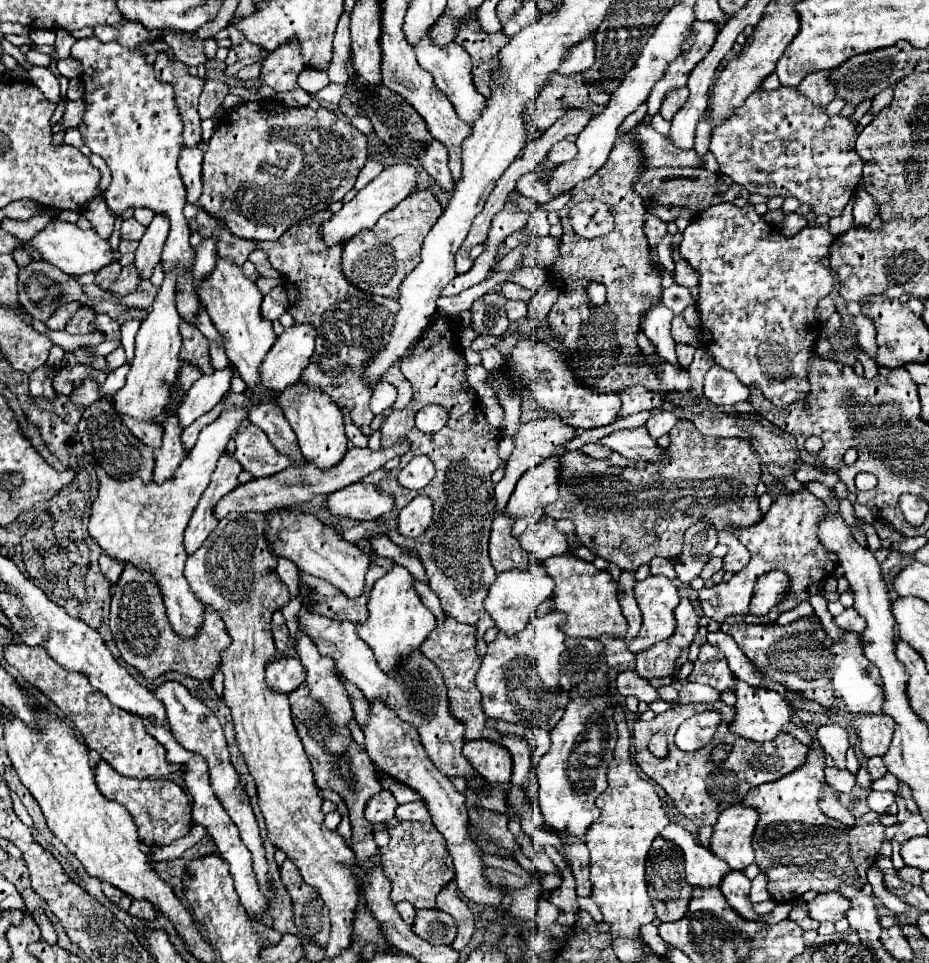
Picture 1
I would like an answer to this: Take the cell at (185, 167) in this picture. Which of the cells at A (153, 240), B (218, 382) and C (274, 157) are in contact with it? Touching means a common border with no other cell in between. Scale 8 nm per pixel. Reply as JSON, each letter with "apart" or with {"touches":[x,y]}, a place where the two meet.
{"A":"apart","B":"apart","C":{"touches":[201,175]}}

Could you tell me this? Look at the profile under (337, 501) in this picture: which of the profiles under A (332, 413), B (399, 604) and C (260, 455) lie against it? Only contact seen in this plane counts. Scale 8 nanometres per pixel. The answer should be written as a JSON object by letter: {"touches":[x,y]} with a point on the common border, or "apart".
{"A":"apart","B":"apart","C":"apart"}

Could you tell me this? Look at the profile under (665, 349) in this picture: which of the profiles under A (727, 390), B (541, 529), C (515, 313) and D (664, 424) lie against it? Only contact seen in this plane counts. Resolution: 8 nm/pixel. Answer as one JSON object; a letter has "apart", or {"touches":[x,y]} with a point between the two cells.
{"A":"apart","B":"apart","C":"apart","D":"apart"}

